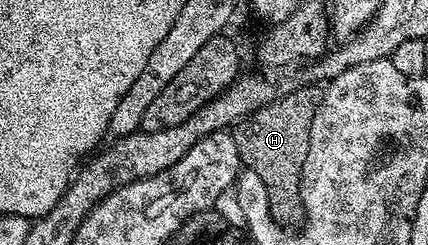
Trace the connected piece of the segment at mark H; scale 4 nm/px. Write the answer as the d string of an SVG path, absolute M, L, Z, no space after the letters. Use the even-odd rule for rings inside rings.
M305 82L302 85L302 88L293 88L290 92L282 91L276 100L238 122L231 132L242 165L259 174L263 190L267 190L269 212L282 226L300 225L303 220L300 176L307 157L311 120L320 106L323 93L316 83Z

